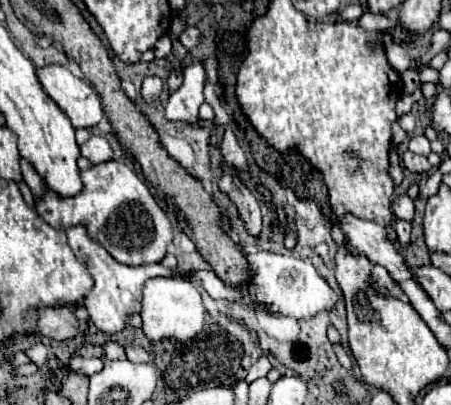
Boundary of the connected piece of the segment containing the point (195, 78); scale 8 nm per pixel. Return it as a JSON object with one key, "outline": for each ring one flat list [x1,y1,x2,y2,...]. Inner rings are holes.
{"outline":[[194,63,186,67,182,87,170,95,170,101,166,105,166,119,196,123,198,109,204,103,202,89,204,89,204,67,200,63]]}

